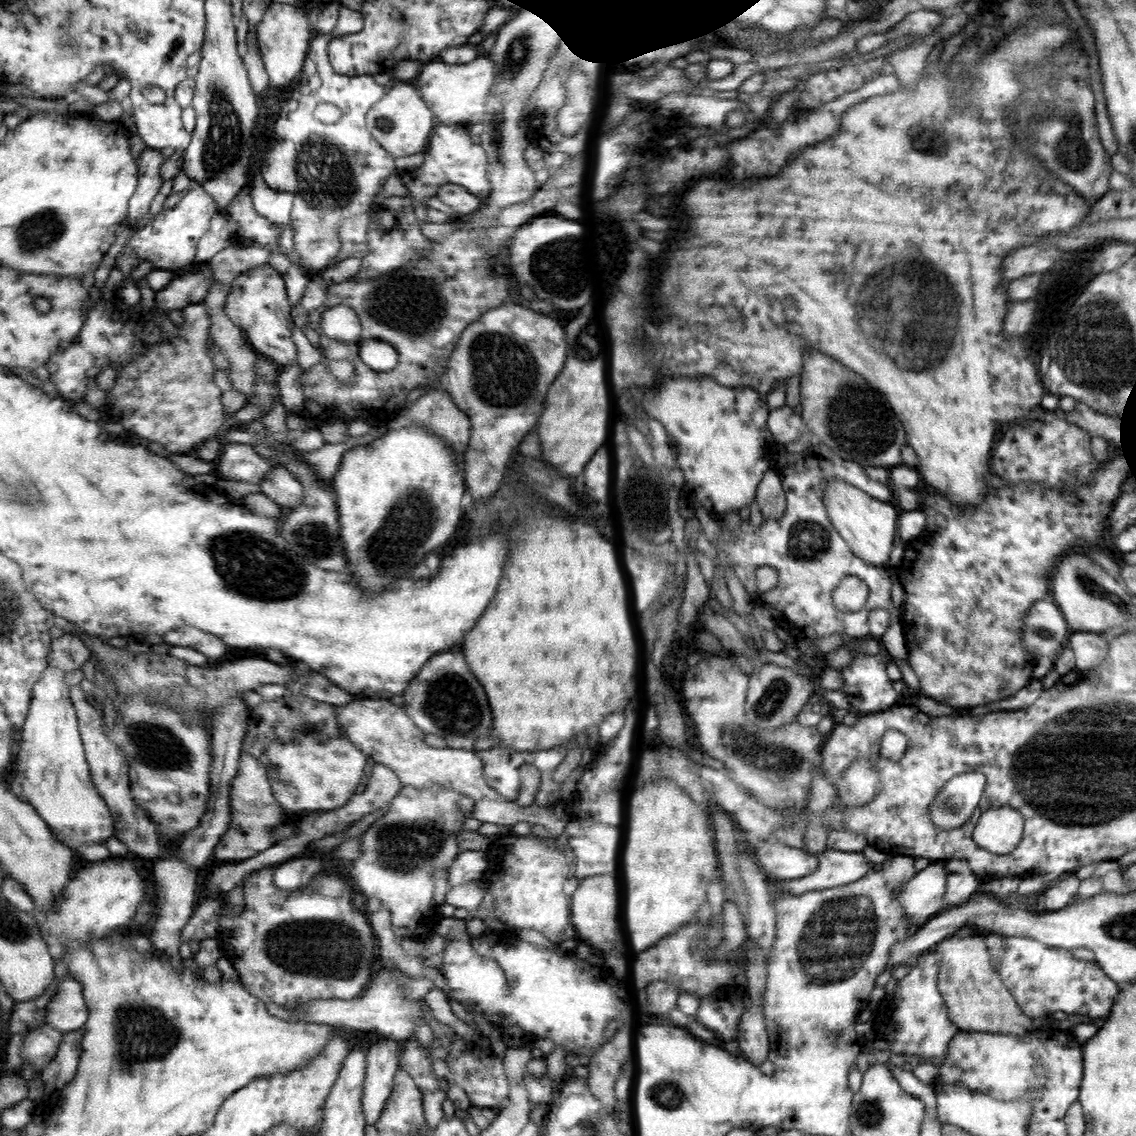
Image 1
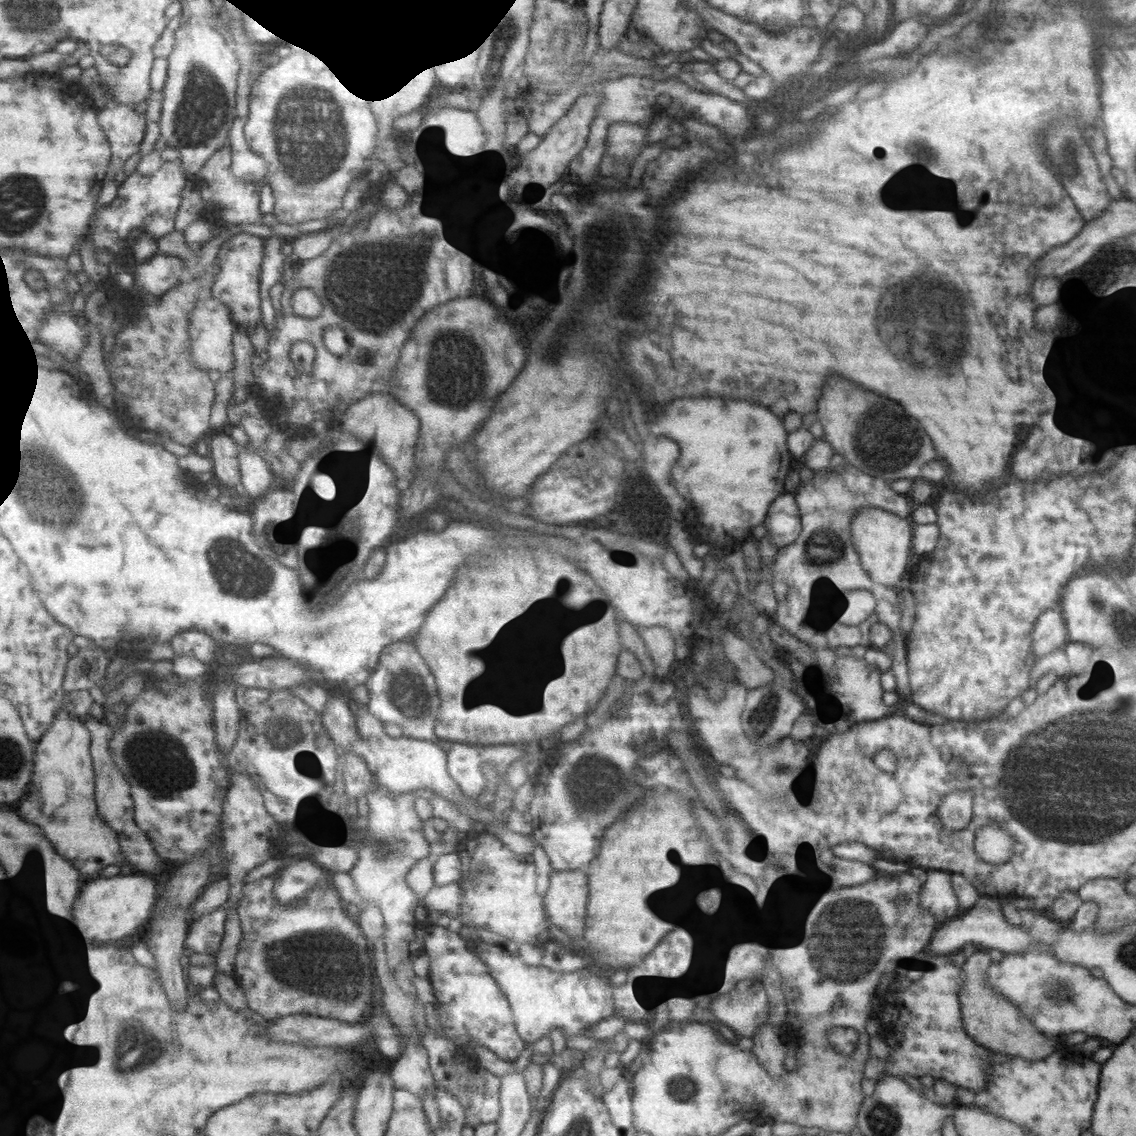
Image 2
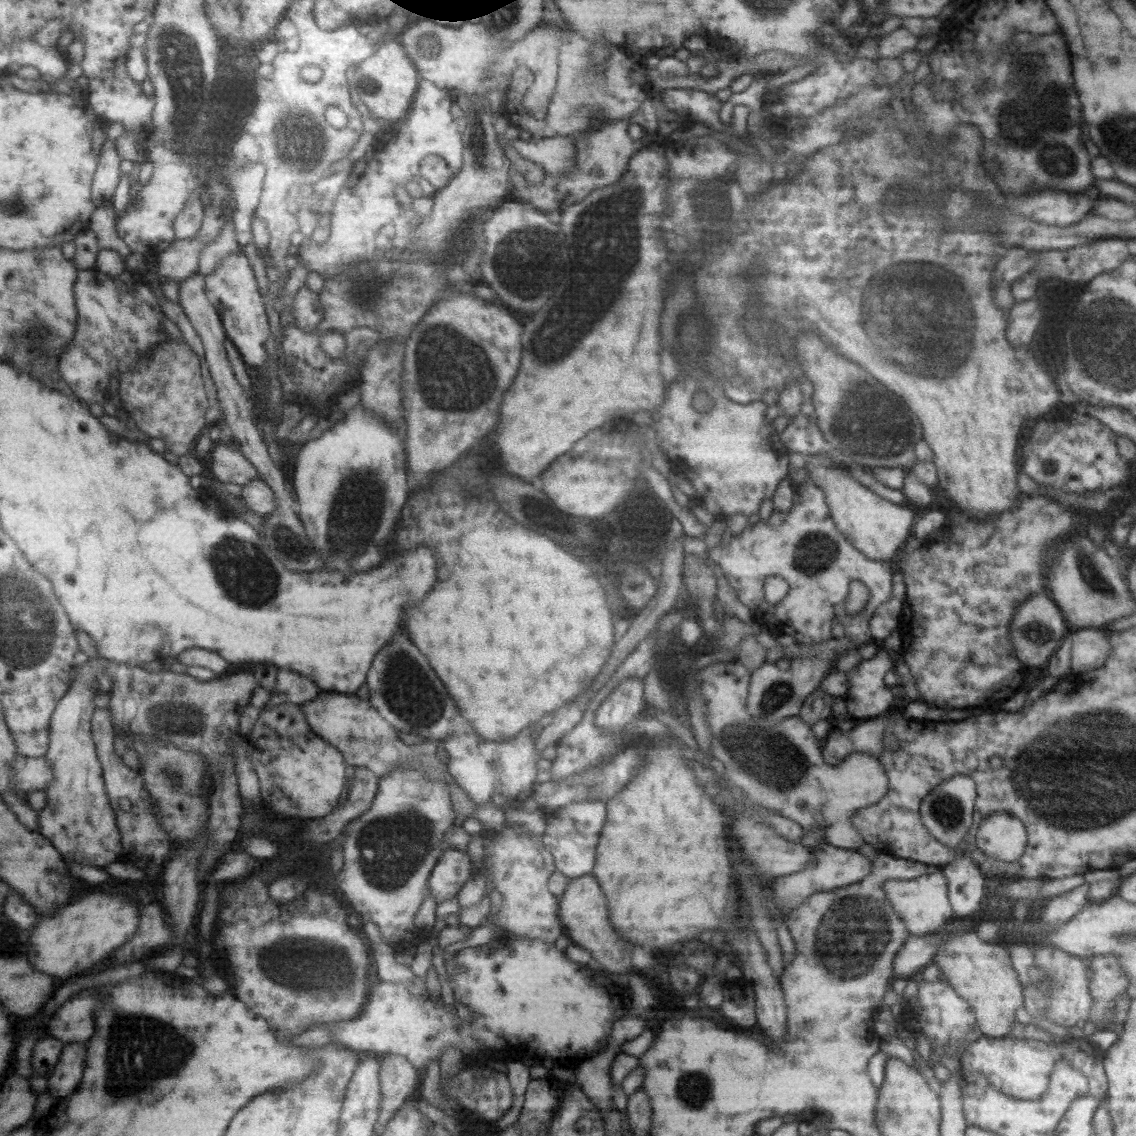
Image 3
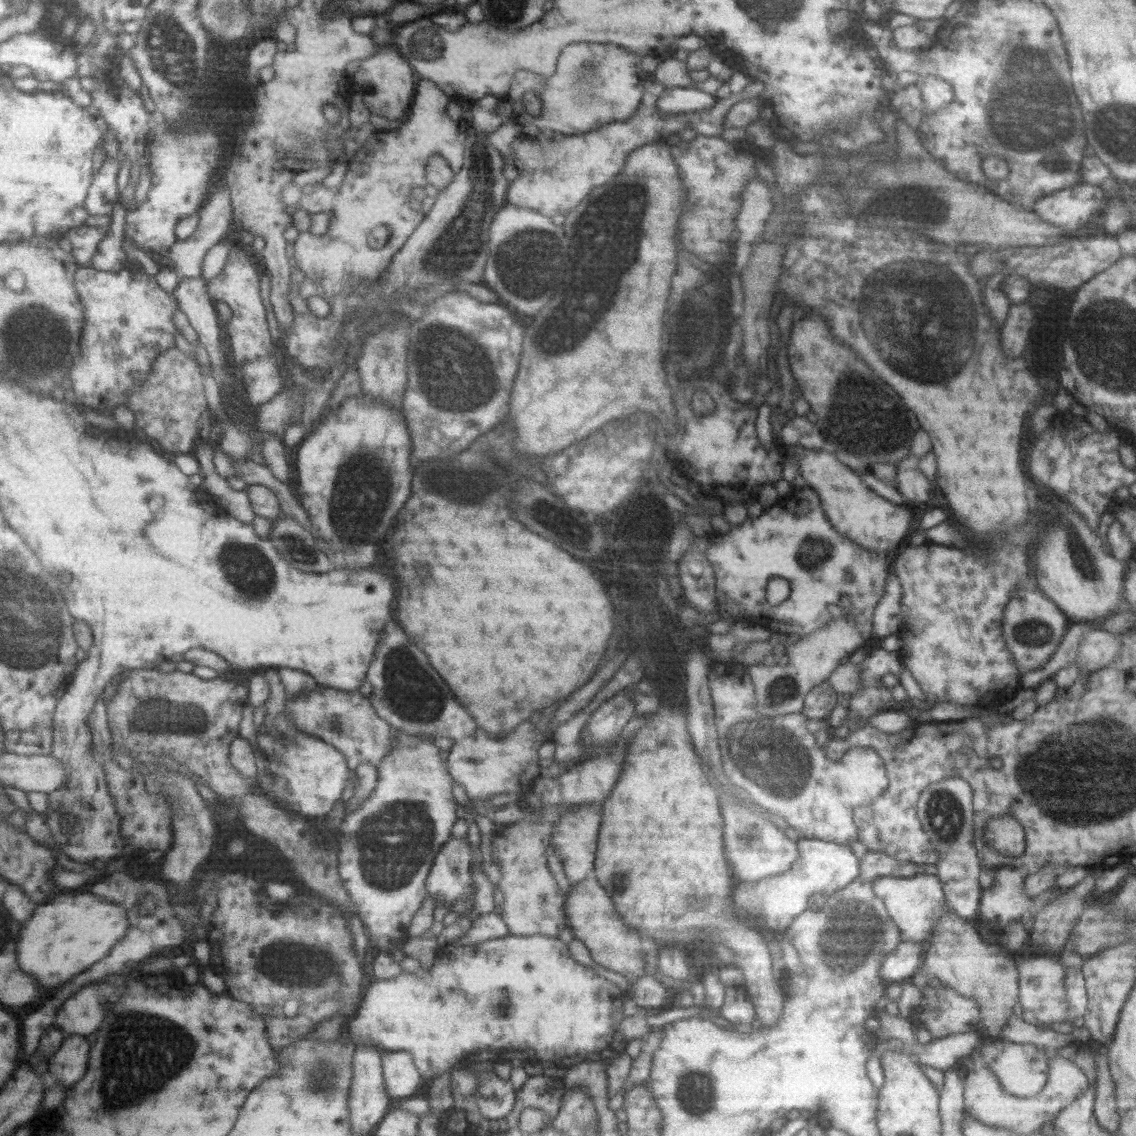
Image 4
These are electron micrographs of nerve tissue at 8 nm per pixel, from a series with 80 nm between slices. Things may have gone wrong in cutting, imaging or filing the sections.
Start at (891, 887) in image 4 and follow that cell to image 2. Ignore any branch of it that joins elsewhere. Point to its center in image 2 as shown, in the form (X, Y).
(938, 898)

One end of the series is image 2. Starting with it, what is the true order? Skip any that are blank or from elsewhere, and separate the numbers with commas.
2, 1, 3, 4

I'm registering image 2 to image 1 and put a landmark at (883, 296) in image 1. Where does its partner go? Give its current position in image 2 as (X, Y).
(896, 307)

